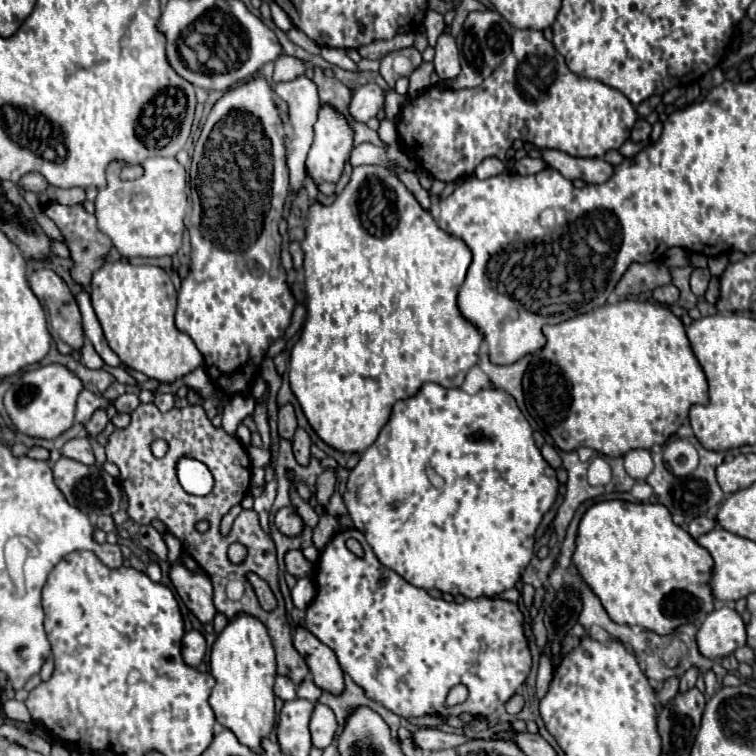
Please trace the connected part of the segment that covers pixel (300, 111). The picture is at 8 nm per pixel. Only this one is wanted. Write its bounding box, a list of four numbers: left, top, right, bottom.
[274,77,320,195]

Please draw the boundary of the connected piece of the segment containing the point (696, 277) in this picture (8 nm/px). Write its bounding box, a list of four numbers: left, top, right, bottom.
[690,269,710,297]

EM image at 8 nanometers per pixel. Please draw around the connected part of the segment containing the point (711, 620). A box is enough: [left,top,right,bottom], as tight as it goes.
[696,607,746,661]

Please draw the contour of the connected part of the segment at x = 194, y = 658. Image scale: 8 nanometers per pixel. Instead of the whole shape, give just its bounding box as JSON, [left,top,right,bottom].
[182,631,206,667]

